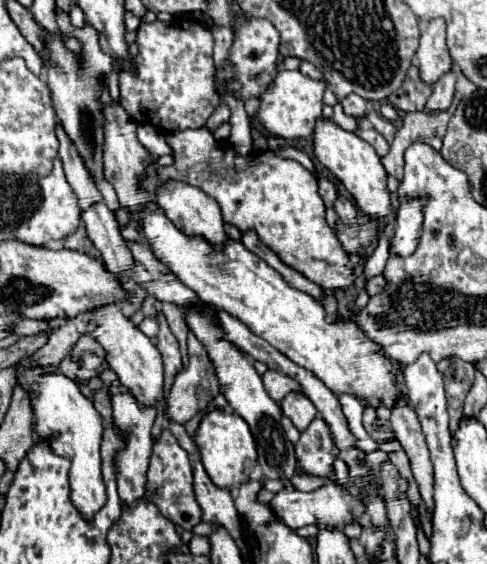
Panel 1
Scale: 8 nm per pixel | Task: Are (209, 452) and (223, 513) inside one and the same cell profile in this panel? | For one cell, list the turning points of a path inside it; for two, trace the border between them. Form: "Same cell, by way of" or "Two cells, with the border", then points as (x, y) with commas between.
Two cells, with the border (198, 456), (201, 458), (210, 480), (218, 488), (223, 488), (233, 493)

